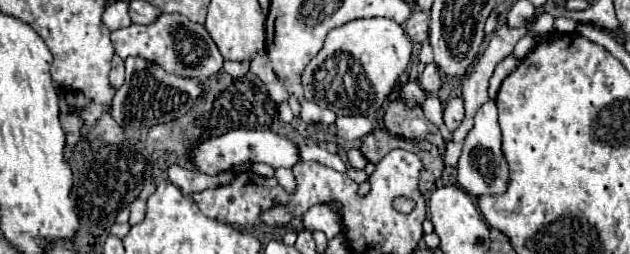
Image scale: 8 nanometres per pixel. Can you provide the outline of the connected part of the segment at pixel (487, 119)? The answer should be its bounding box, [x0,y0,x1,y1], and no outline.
[457,99,509,197]

